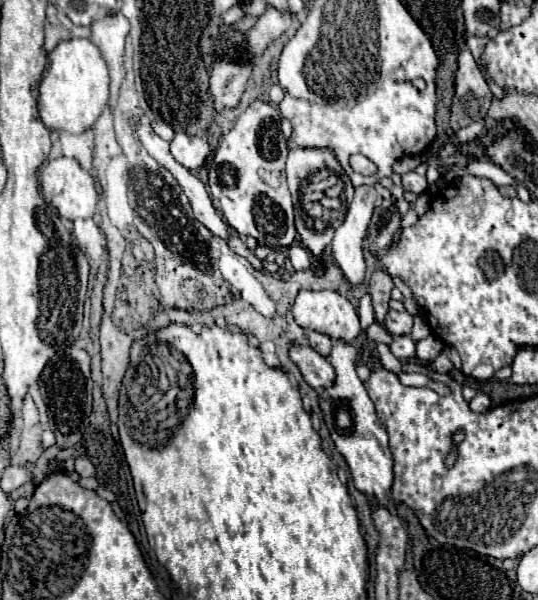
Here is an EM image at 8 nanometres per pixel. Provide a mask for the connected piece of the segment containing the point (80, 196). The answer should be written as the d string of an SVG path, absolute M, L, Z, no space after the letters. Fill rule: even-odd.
M55 158L49 160L41 174L41 190L43 198L51 202L59 214L67 220L77 220L77 218L91 218L97 210L97 190L93 176L81 168L81 164L75 158Z

